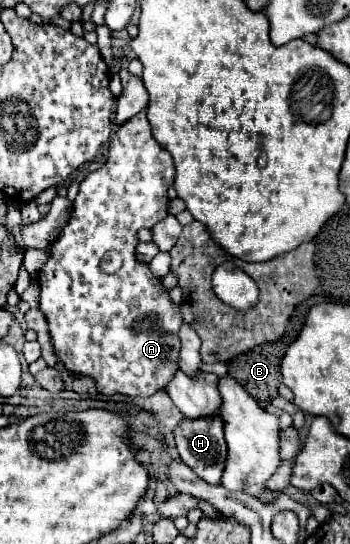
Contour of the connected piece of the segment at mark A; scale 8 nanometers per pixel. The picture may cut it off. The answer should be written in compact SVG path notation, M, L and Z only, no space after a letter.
M146 111L134 115L132 119L128 119L123 125L118 127L118 131L110 137L110 147L108 147L108 159L106 163L98 169L92 171L82 183L80 183L80 191L76 195L74 207L72 207L72 217L68 221L68 225L62 229L60 237L52 243L50 247L50 259L48 263L42 267L40 271L40 311L46 315L48 321L48 329L50 329L50 341L54 345L54 353L58 357L58 361L72 373L72 375L88 375L96 381L96 387L100 393L106 395L114 395L114 393L124 393L130 397L150 397L156 391L166 389L168 381L172 381L172 377L178 373L180 365L180 325L184 325L184 319L180 317L180 305L174 305L170 299L170 293L164 289L162 281L158 277L152 275L150 267L146 263L136 261L134 257L134 249L138 245L138 231L148 227L152 229L156 223L160 223L166 215L168 215L168 197L166 191L168 187L174 183L174 161L168 151L158 145L158 141L152 137L152 129L150 123L146 119Z

